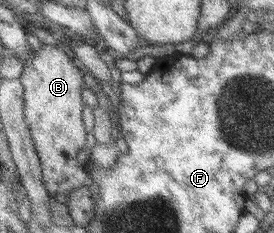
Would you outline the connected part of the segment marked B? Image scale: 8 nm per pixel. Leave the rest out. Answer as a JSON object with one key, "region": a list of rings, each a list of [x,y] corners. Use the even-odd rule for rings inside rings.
{"region":[[[28,34],[27,44],[31,52],[23,60],[21,74],[17,77],[23,89],[23,118],[47,193],[51,197],[59,193],[68,195],[72,189],[89,184],[88,173],[77,167],[80,161],[76,161],[85,143],[85,128],[80,115],[83,104],[81,91],[89,76],[56,46],[42,45],[32,34]]]}

